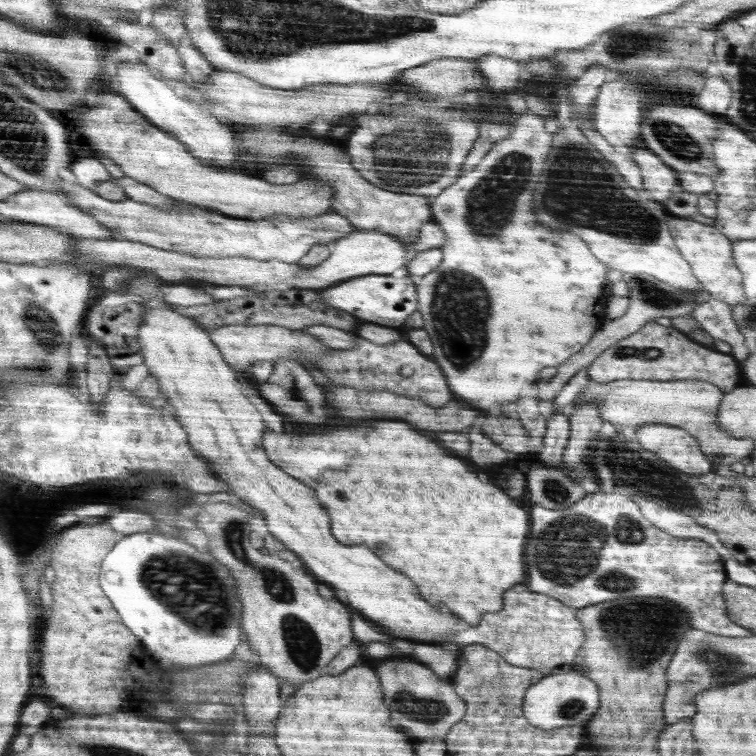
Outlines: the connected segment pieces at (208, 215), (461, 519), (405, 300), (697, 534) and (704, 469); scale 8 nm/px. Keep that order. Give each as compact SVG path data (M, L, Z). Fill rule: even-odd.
M67 180L58 182L67 194L70 203L78 209L96 217L101 224L116 233L117 238L132 242L146 243L159 249L182 251L202 257L246 257L257 261L280 260L297 263L318 244L341 241L353 234L356 229L345 215L336 211L293 219L288 215L278 215L262 220L229 217L218 211L200 210L198 212L162 210L156 206L126 198L112 202L102 198L94 191L72 184Z
M374 420L374 422L356 424L356 426L334 426L330 430L320 430L320 432L298 432L298 438L296 438L296 430L292 430L286 424L286 430L282 436L274 436L272 432L266 432L265 451L275 464L280 466L282 470L286 470L286 474L290 474L292 478L298 478L300 482L306 482L306 486L314 486L318 500L326 508L330 508L330 518L334 518L334 530L332 531L338 542L364 544L364 546L370 546L370 550L378 550L378 554L382 554L382 558L386 558L386 562L390 562L390 566L394 566L396 570L402 570L402 574L410 574L410 578L414 578L414 582L418 582L418 590L422 590L422 594L426 594L426 598L430 598L430 602L434 602L434 606L444 604L448 610L452 610L452 614L458 614L458 618L462 618L470 627L480 624L482 614L502 610L504 605L502 604L502 594L506 590L510 590L512 586L524 582L524 578L526 578L526 566L522 560L526 542L522 542L522 540L530 532L528 514L522 508L518 508L518 504L512 502L512 498L508 494L504 494L500 488L496 488L492 484L482 484L464 460L450 456L432 438L422 436L418 430L414 430L406 422ZM326 474L328 476L340 474L344 478L354 478L354 480L316 480L316 478L328 478Z
M373 274L370 278L354 278L354 282L341 281L336 286L330 288L322 288L317 292L322 294L322 298L326 303L337 310L342 310L357 319L368 321L369 323L376 323L385 327L400 326L402 328L407 326L408 318L420 310L420 297L417 295L417 282L411 276L394 278L392 275Z
M634 495L630 497L641 508L641 514L645 515L654 526L661 527L662 530L674 537L703 540L713 546L722 557L726 559L732 557L730 550L720 542L717 531L702 526L697 519L682 513L682 511L674 510L672 507L654 503L652 498Z
M648 422L634 440L680 472L704 475L713 470L712 459L701 450L698 440L682 427Z

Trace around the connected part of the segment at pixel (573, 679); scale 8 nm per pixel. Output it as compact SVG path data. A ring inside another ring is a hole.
M564 668L546 675L536 685L529 686L525 693L525 717L541 729L560 729L574 724L584 724L599 710L600 688L580 672Z

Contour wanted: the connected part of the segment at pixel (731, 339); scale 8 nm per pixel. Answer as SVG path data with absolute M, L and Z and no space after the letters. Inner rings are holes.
M710 298L708 303L697 306L692 316L710 336L732 346L730 354L738 358L738 362L744 362L749 356L749 350L744 344L744 336L732 318L731 310L728 304Z

